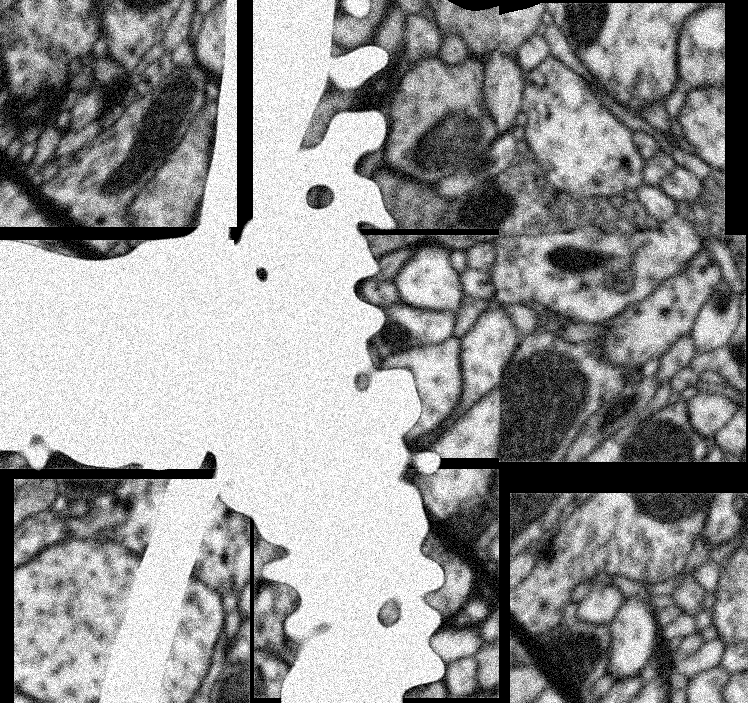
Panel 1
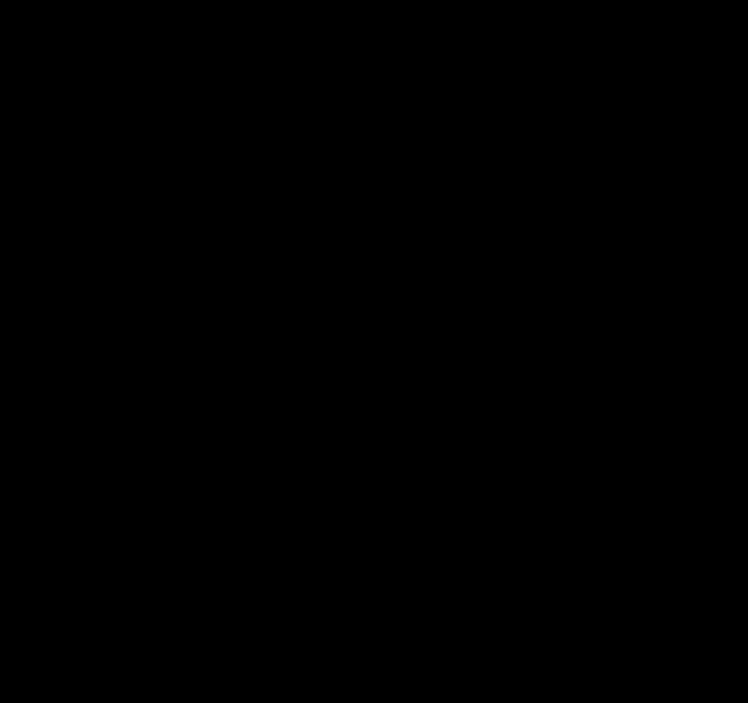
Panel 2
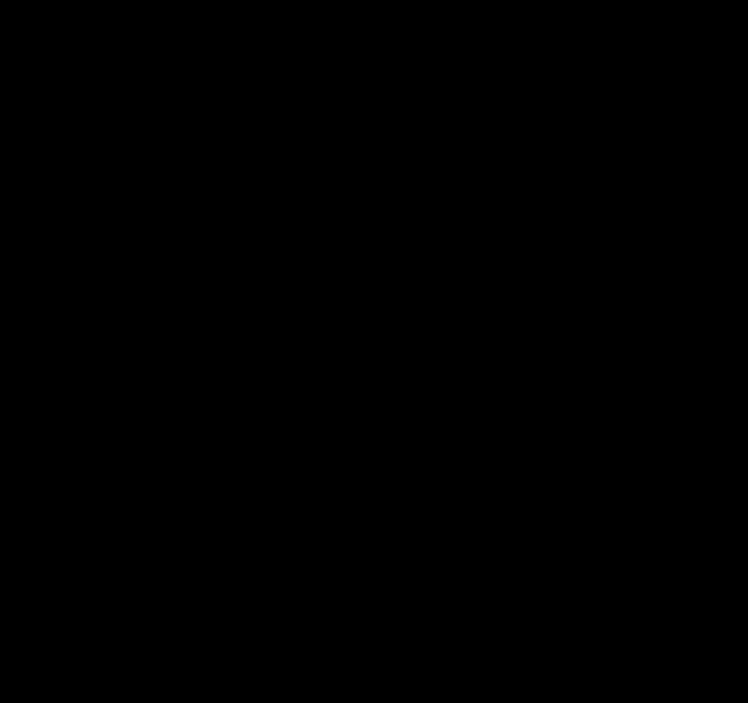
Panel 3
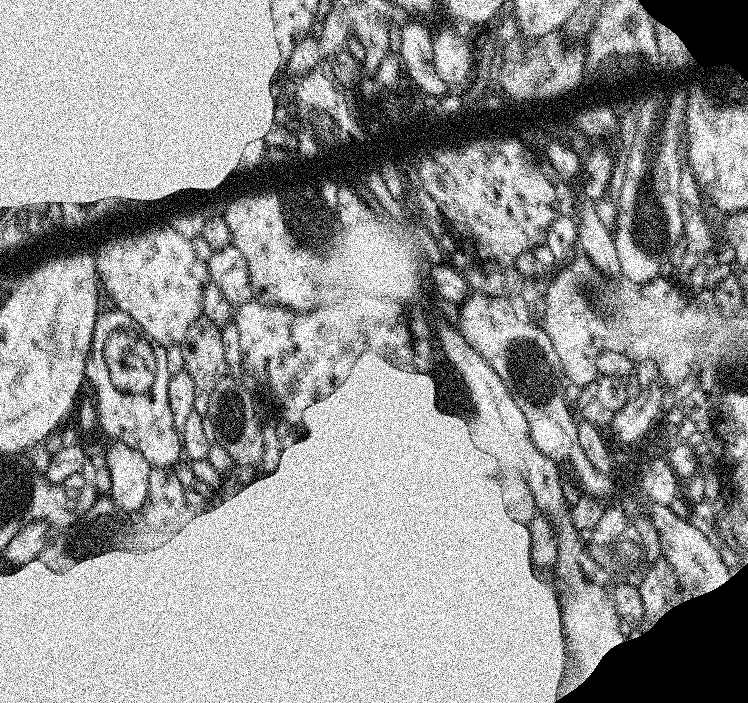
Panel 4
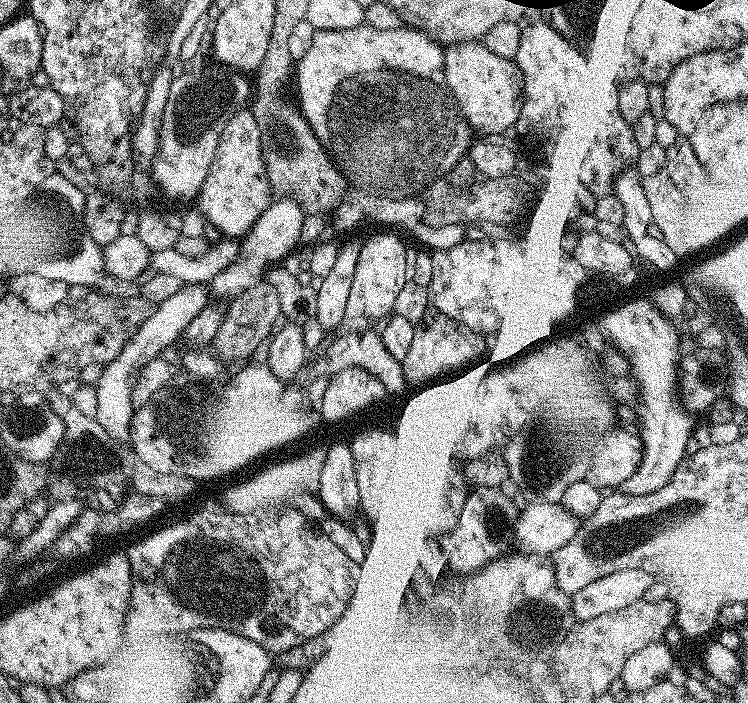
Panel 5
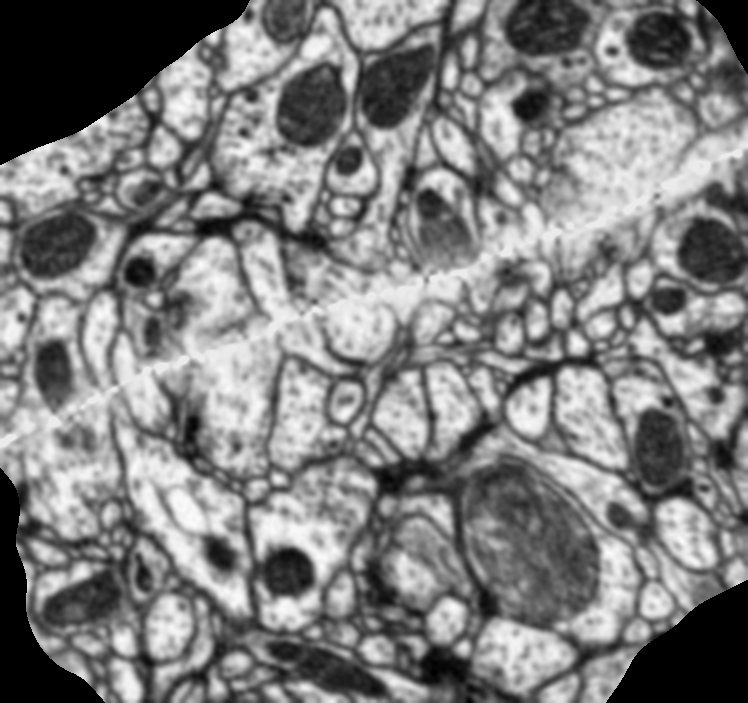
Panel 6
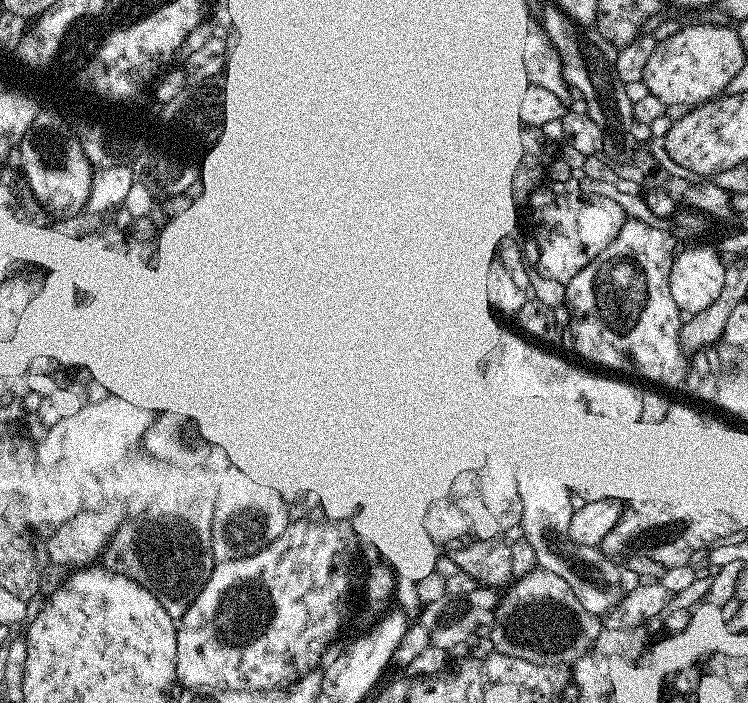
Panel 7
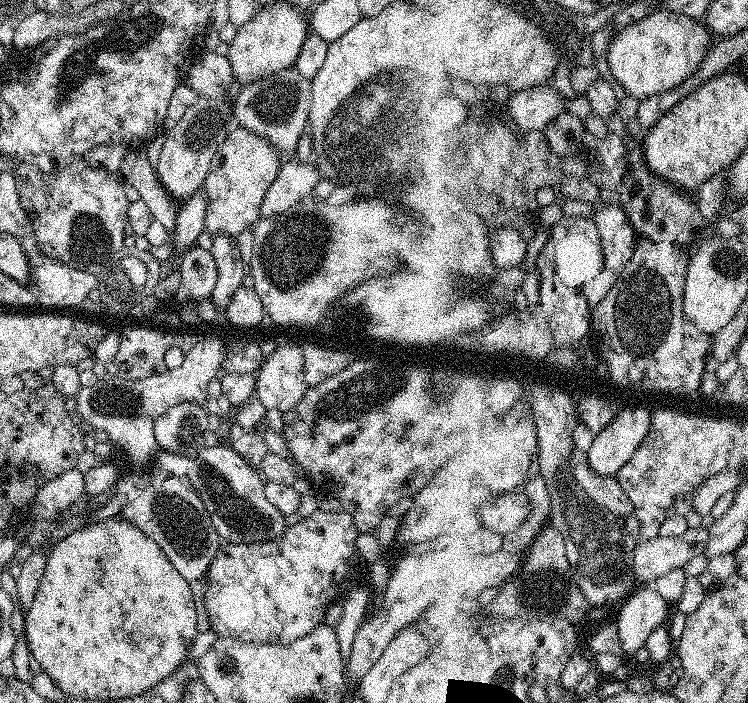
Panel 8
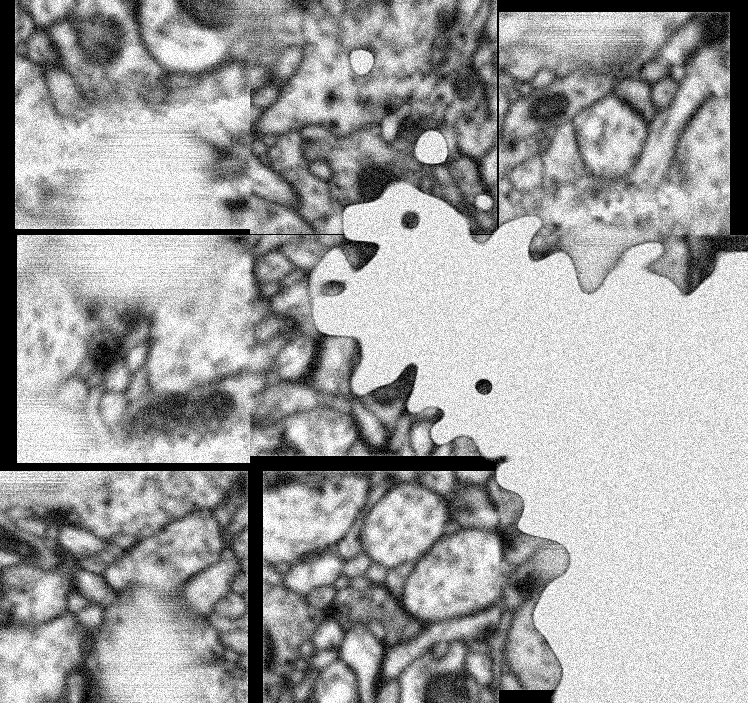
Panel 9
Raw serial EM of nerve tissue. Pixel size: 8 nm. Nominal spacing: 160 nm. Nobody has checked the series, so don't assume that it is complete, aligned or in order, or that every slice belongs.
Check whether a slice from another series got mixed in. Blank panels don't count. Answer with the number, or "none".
4

